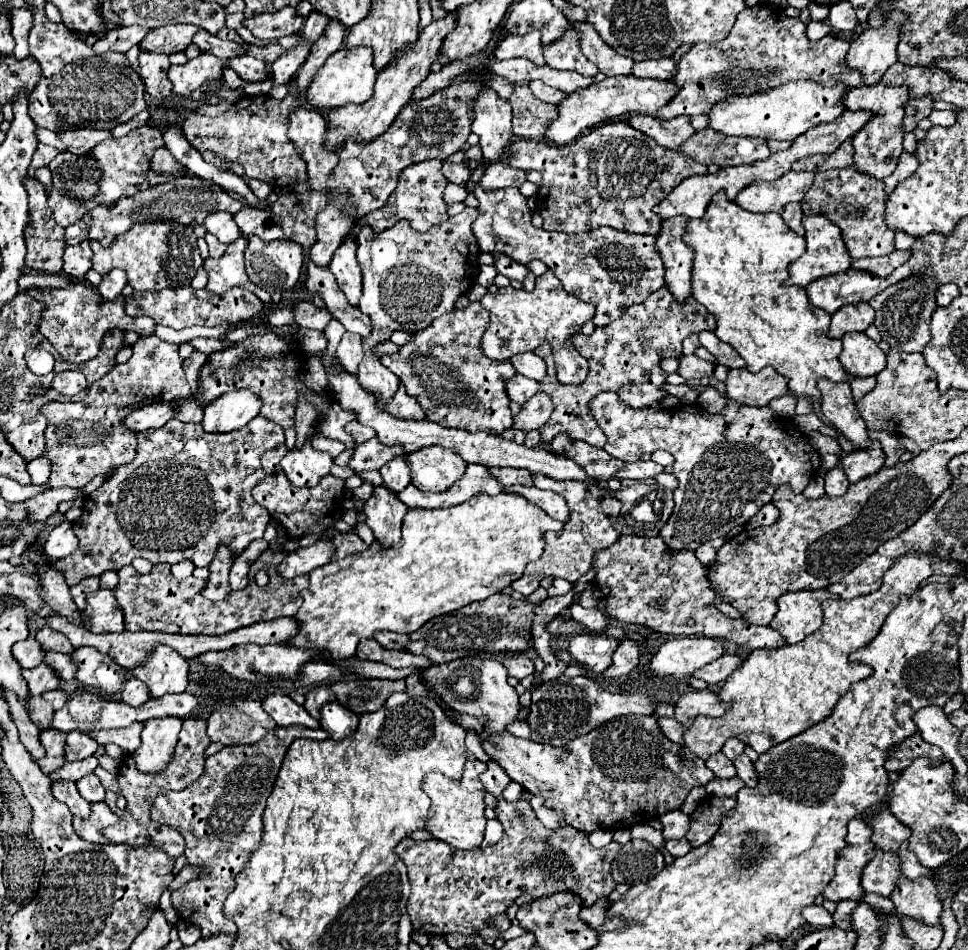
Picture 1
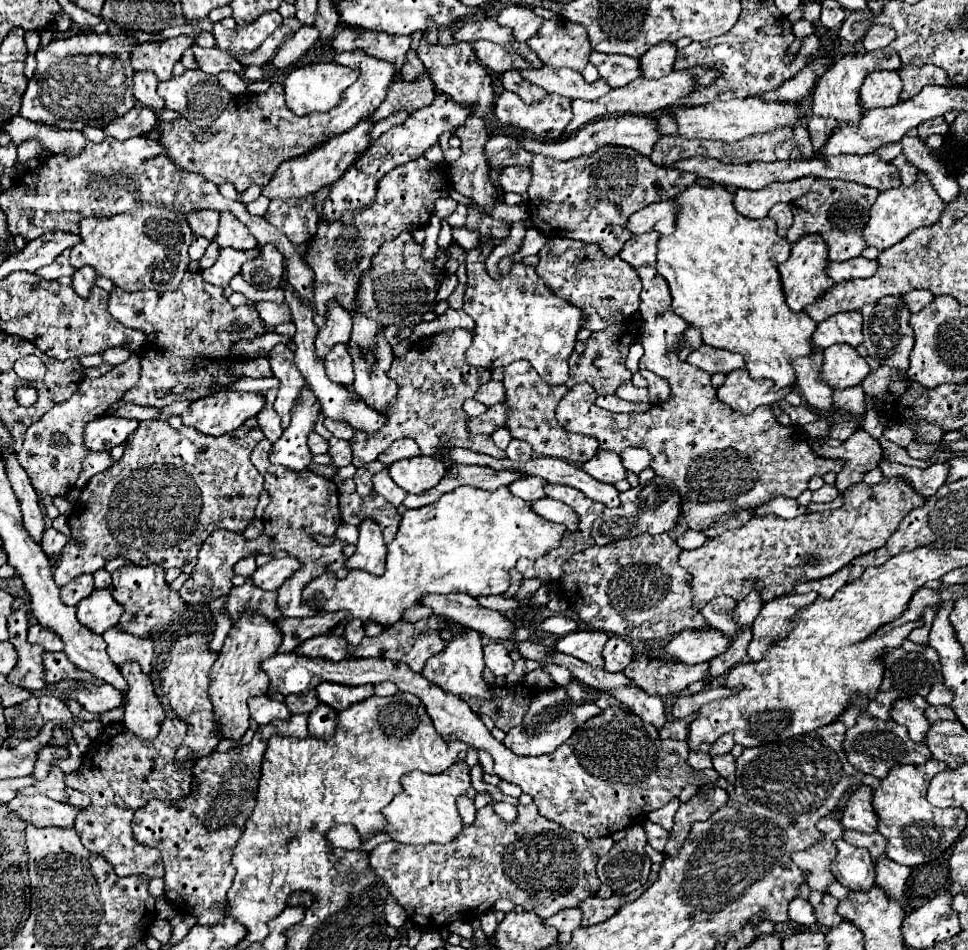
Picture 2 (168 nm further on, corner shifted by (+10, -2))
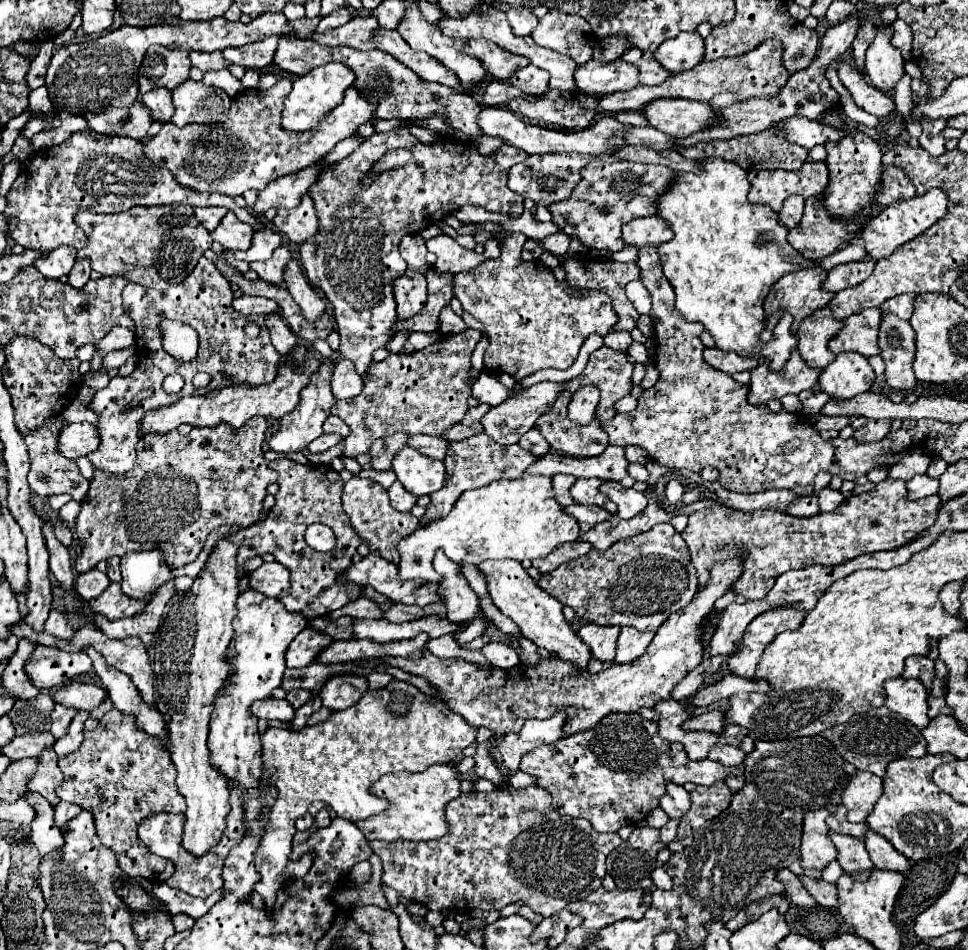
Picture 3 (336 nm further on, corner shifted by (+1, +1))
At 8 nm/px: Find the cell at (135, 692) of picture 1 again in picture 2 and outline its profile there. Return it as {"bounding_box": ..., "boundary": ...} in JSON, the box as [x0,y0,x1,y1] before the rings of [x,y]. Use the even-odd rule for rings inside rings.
{"bounding_box":[71,684,123,714],"boundary":[[[99,684],[99,686],[89,686],[85,690],[75,690],[71,692],[71,698],[75,698],[87,712],[93,714],[103,714],[107,710],[123,706],[121,690],[113,688],[111,684]]]}

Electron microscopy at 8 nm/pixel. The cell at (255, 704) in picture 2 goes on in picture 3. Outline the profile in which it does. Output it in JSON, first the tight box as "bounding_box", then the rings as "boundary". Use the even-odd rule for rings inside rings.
{"bounding_box":[250,699,294,721],"boundary":[[[262,699],[262,701],[256,701],[250,707],[250,713],[256,719],[266,719],[266,721],[270,721],[270,719],[292,721],[294,719],[294,709],[284,699]]]}

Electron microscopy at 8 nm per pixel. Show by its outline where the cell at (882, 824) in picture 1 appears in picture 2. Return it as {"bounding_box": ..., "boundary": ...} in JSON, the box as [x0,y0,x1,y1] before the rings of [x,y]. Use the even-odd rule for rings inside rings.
{"bounding_box":[843,786,877,834],"boundary":[[[861,786],[853,792],[853,796],[849,798],[845,810],[843,810],[843,826],[847,830],[857,830],[857,832],[865,832],[865,834],[873,834],[877,832],[877,814],[873,812],[873,790],[869,786]]]}

